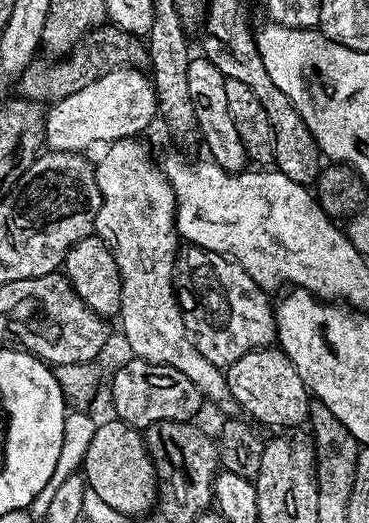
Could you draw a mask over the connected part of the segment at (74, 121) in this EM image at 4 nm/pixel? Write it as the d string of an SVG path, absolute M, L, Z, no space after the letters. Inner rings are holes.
M134 66L117 68L84 86L84 90L76 90L76 94L68 94L68 98L58 100L46 108L46 134L44 144L55 152L85 153L86 148L93 146L97 140L113 142L137 137L158 116L158 95L154 93L151 77L145 71Z

